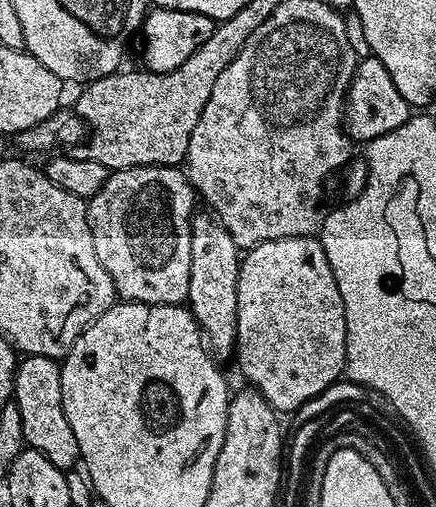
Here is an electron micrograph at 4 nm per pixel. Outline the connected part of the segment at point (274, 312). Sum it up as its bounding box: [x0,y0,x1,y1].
[235,235,346,413]

